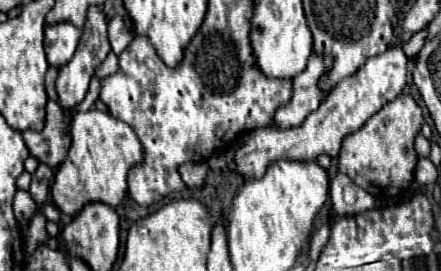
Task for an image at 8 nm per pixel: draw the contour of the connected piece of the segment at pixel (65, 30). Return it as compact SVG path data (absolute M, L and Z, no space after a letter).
M57 23L57 25L45 25L45 55L47 63L51 67L65 65L79 43L81 31L73 23Z

